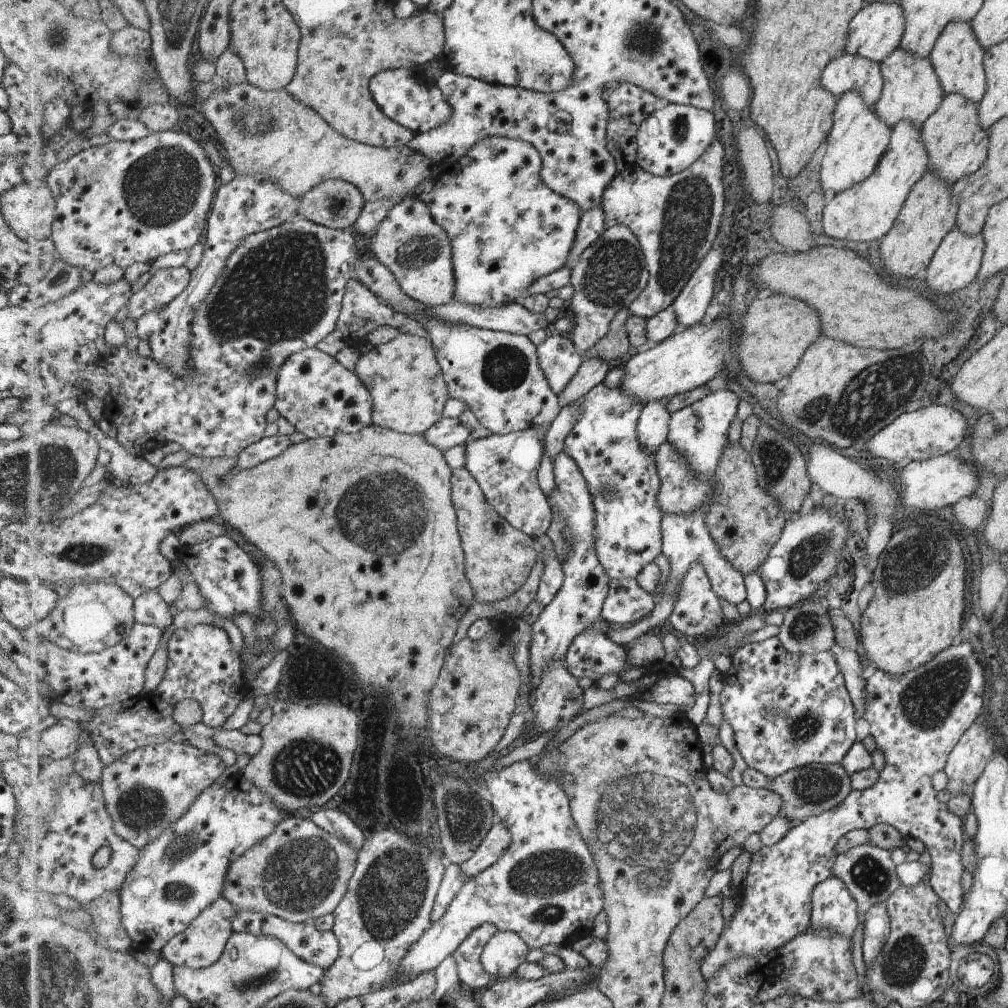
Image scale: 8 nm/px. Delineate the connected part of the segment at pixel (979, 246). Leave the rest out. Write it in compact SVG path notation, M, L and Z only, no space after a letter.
M954 226L945 235L943 242L936 250L936 254L933 255L928 267L921 275L927 288L934 294L949 294L950 292L957 292L964 286L974 285L977 271L980 270L985 244L983 233L968 234L961 232L959 228Z

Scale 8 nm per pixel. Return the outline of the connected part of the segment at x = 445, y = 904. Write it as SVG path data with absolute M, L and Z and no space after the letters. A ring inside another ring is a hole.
M450 863L446 867L444 880L438 892L436 906L432 914L432 920L434 922L439 922L445 916L445 913L449 910L449 906L451 906L451 902L461 892L468 880L469 876L463 872L461 865Z

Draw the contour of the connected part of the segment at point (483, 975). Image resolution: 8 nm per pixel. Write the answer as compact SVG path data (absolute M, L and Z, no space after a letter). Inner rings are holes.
M483 924L475 928L463 944L453 952L459 983L475 994L482 992L493 982L493 976L483 966L482 954L487 942L497 934L495 924Z

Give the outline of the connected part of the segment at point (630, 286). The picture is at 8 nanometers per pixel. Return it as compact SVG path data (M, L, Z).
M627 224L608 228L575 262L571 285L574 295L566 304L566 311L575 314L576 325L569 335L582 353L591 350L608 335L612 320L623 308L630 308L648 286L650 270L638 235Z

